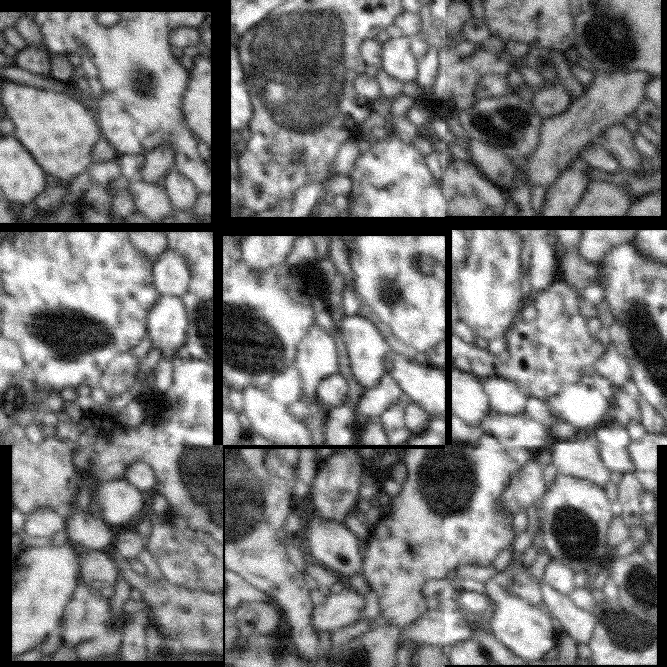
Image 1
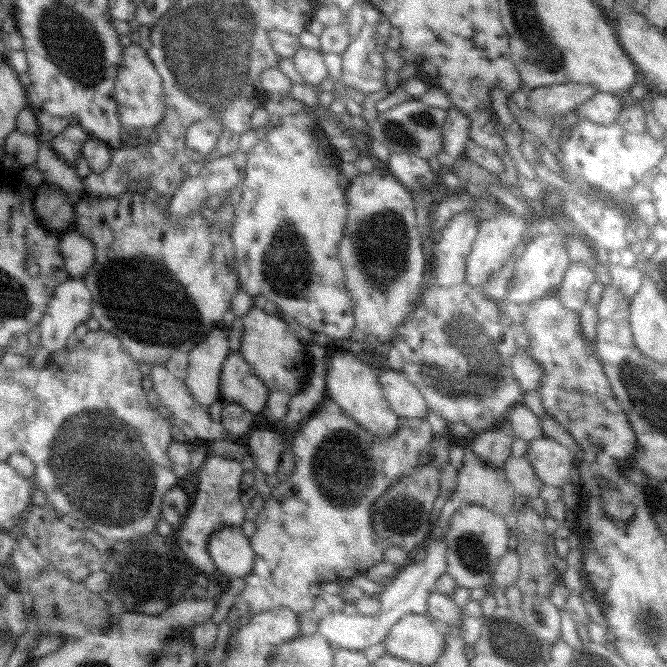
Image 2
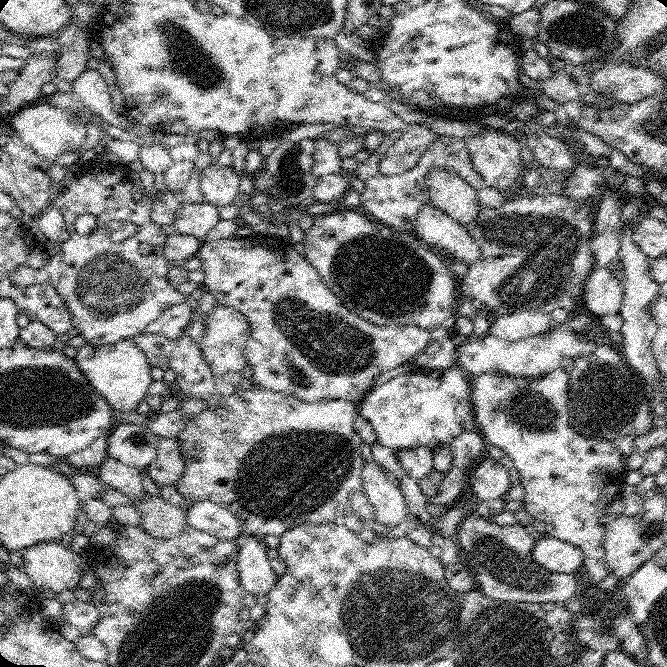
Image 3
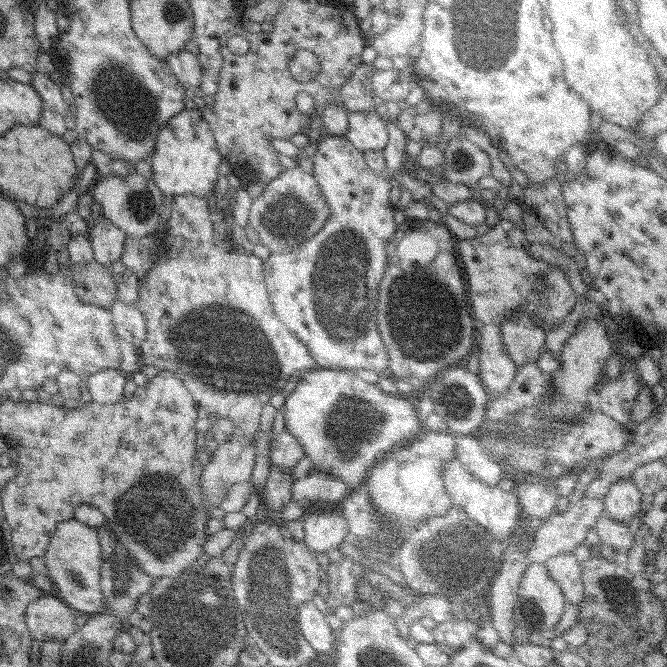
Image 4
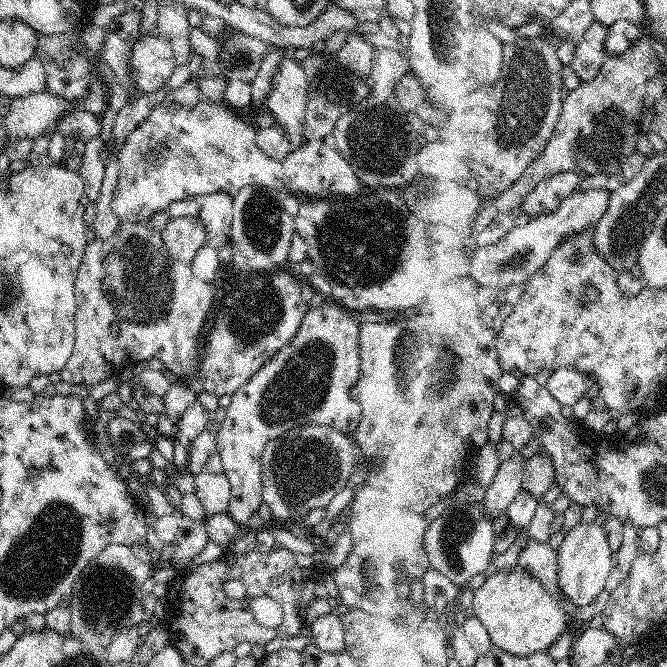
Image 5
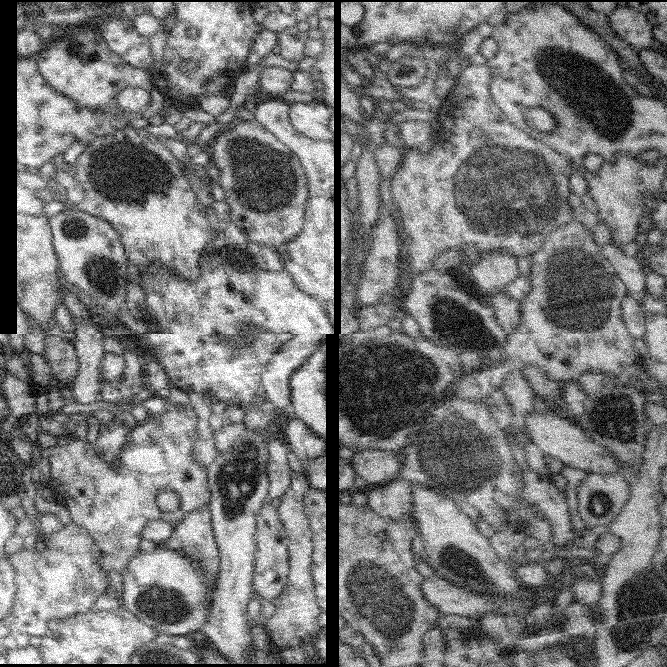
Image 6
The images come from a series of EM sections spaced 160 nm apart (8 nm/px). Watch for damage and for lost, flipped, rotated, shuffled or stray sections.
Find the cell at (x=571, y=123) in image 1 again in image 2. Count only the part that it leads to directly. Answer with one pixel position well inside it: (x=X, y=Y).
(x=555, y=100)

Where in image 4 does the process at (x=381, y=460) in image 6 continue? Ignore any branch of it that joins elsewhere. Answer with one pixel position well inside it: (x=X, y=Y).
(x=317, y=489)

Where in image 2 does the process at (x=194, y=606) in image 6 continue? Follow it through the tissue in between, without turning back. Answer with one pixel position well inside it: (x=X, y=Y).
(x=5, y=495)

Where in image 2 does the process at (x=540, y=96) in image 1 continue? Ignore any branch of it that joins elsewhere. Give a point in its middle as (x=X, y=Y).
(x=457, y=130)

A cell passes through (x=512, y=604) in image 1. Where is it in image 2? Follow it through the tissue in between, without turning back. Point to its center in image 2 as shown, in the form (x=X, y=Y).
(x=413, y=638)

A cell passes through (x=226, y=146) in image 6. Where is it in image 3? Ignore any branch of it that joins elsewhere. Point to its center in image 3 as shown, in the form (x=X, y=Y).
(x=224, y=341)

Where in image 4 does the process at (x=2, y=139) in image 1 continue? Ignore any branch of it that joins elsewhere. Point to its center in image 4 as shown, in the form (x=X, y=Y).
(x=0, y=230)

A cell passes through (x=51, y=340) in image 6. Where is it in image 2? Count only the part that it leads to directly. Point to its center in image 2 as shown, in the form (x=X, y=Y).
(x=54, y=211)

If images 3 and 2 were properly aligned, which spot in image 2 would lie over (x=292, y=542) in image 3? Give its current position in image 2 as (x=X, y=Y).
(x=102, y=339)

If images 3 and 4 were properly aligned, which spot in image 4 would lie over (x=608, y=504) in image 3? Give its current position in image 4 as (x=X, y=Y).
(x=374, y=623)

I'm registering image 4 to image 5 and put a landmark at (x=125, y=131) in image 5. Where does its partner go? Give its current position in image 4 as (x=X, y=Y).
(x=616, y=417)

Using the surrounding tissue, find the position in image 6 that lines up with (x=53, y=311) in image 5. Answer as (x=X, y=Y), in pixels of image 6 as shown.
(x=540, y=107)

